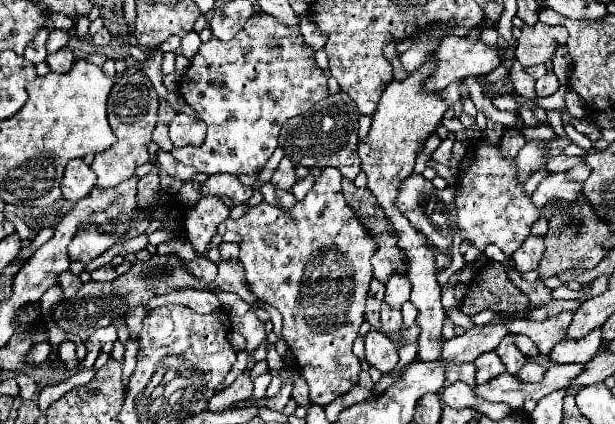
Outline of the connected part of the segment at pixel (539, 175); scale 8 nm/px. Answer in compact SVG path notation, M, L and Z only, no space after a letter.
M539 170L535 172L525 183L524 188L526 191L526 194L528 196L531 196L533 192L535 191L536 187L540 183L541 180L545 179L546 177L550 176L551 172L548 170Z

